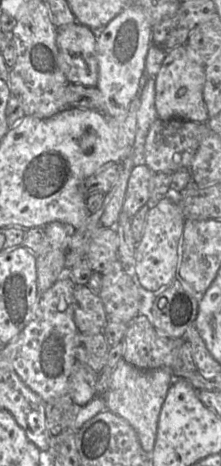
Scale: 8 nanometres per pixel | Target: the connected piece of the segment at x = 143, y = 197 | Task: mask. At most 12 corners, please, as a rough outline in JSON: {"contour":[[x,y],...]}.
{"contour":[[134,166],[122,212],[132,218],[149,200],[154,173]]}

